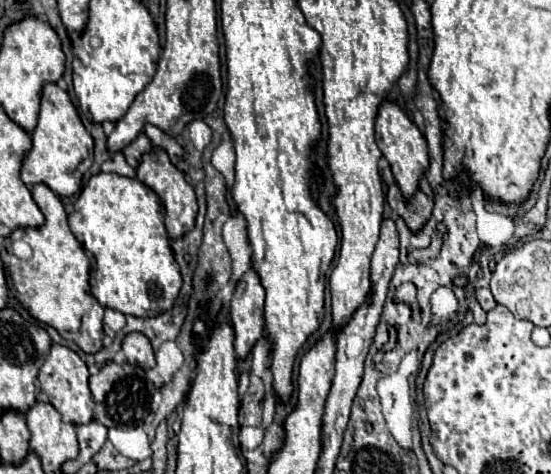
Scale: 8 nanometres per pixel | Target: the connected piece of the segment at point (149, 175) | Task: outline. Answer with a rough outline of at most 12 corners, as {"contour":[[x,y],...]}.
{"contour":[[161,147],[145,153],[137,179],[165,207],[169,237],[191,231],[193,185]]}

